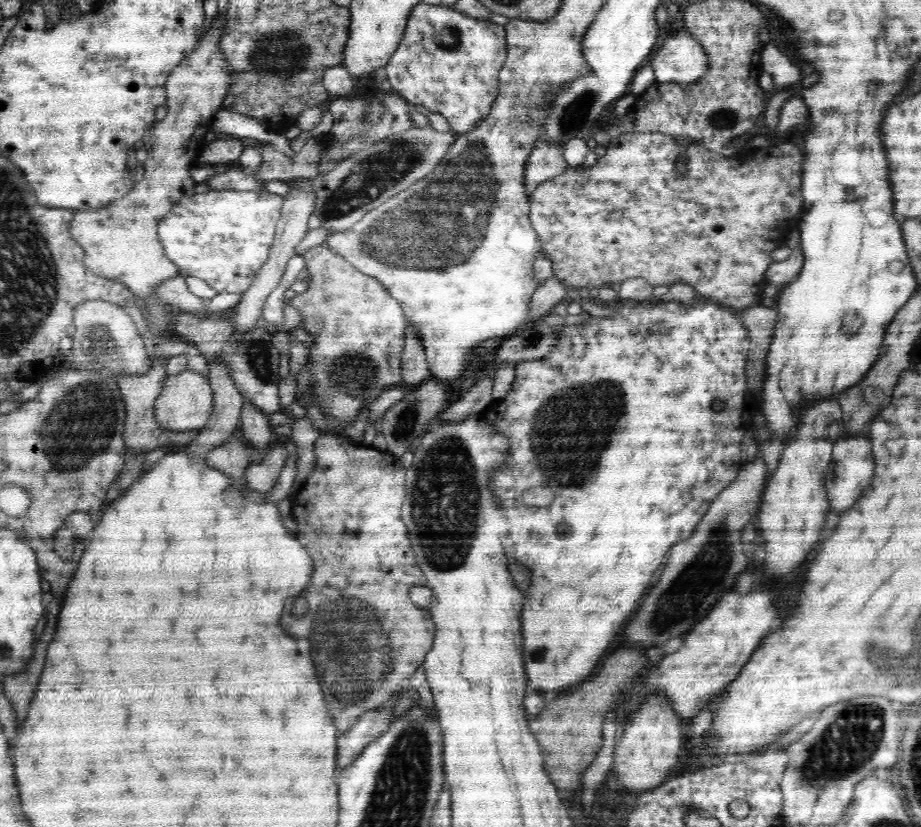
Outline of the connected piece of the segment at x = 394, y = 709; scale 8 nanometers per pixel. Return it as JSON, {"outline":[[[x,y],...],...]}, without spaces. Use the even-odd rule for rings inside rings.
{"outline":[[[408,682],[398,690],[399,695],[391,697],[375,709],[366,711],[349,729],[338,738],[338,768],[350,766],[360,752],[386,732],[392,720],[410,710],[419,700],[418,692]]]}

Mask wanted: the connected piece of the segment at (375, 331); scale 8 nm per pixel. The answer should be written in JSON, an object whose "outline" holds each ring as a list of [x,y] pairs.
{"outline":[[[328,243],[309,248],[303,257],[309,274],[306,278],[309,285],[288,304],[298,310],[302,317],[301,328],[310,334],[313,341],[309,347],[307,364],[294,375],[297,382],[295,401],[303,406],[306,399],[302,394],[309,394],[323,414],[329,414],[343,426],[352,425],[360,410],[364,406],[370,407],[388,386],[402,384],[401,366],[407,319],[401,304],[392,298],[377,278],[354,268],[342,255],[330,249]]]}

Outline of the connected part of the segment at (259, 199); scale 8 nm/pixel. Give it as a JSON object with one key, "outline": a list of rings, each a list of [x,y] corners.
{"outline":[[[236,189],[212,190],[194,193],[177,200],[157,224],[159,241],[165,256],[171,260],[179,274],[196,276],[206,281],[216,292],[242,294],[258,274],[260,267],[268,260],[270,246],[274,242],[276,227],[280,220],[283,195],[269,193],[267,190],[242,191]]]}

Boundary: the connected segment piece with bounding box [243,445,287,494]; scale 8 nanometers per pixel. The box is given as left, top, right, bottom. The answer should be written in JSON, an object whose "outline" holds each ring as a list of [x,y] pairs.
{"outline":[[[273,445],[268,450],[268,454],[263,457],[261,463],[254,462],[248,465],[243,476],[247,483],[247,488],[267,494],[274,488],[279,473],[284,468],[286,455],[284,447]]]}

